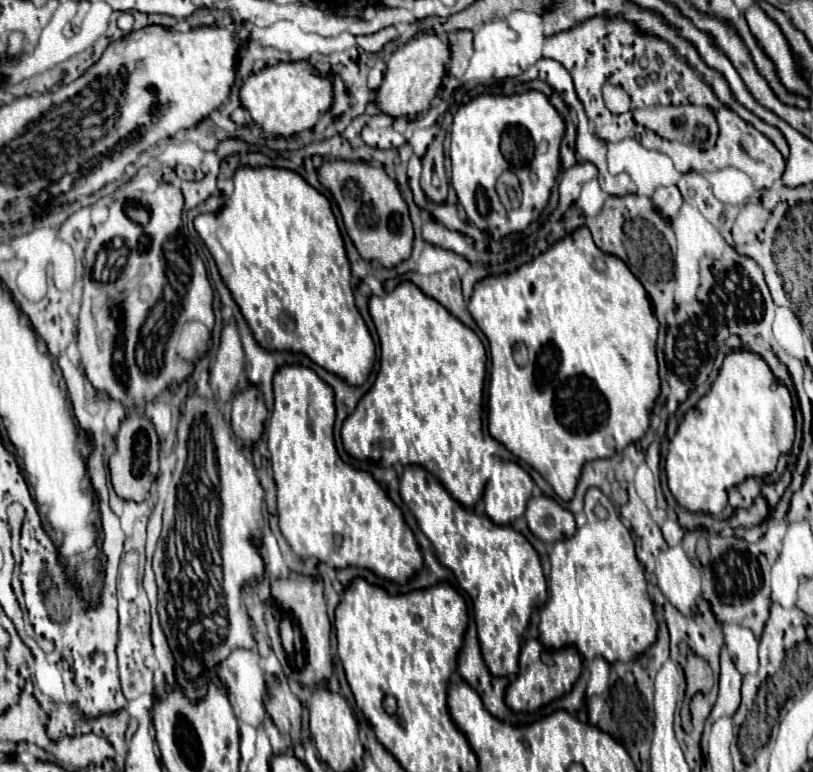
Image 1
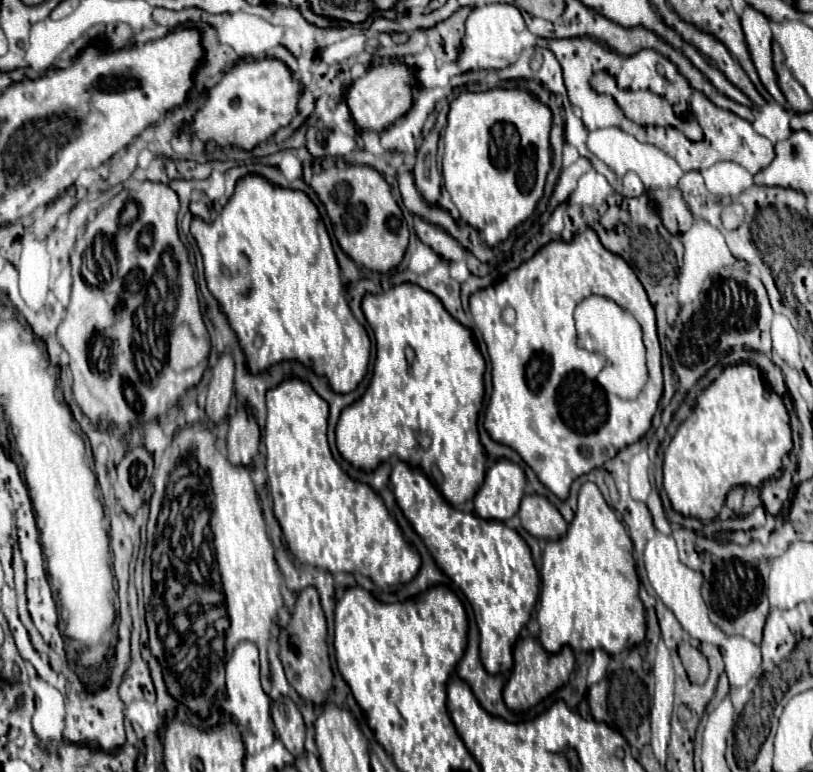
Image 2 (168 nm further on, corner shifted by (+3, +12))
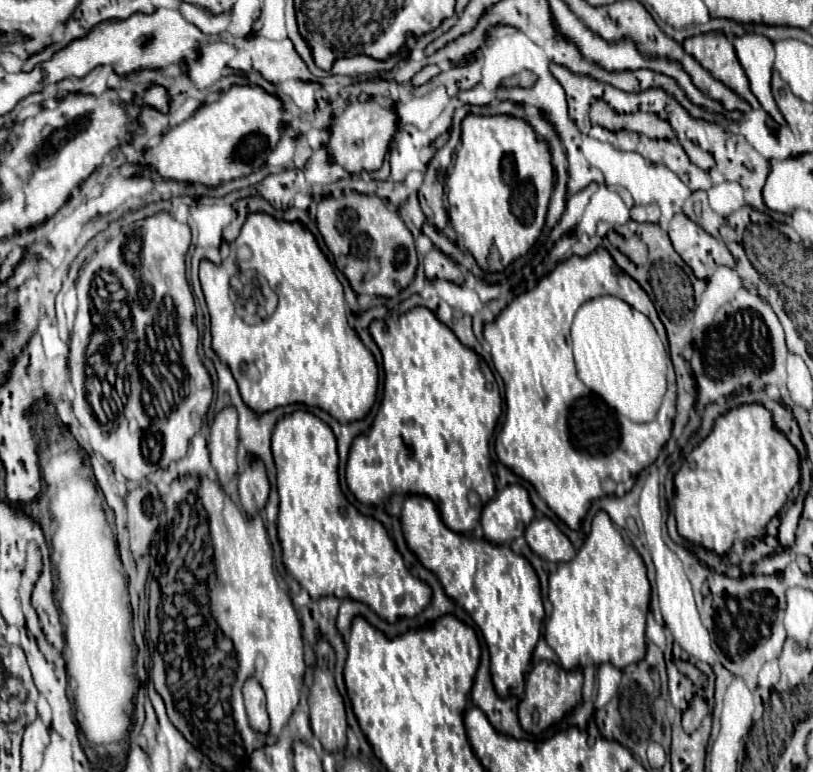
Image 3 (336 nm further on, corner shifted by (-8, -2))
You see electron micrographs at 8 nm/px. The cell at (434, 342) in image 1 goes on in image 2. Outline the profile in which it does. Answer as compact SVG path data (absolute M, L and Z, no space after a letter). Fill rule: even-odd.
M412 283L396 285L380 295L364 295L362 311L376 337L374 375L364 397L340 413L336 425L338 451L354 467L366 471L396 455L408 465L420 467L450 505L462 505L476 495L486 473L486 453L478 435L478 411L484 397L484 357L472 339L472 331L458 325L442 309L442 301L434 293L426 293L426 289ZM406 349L414 351L414 361L406 359Z

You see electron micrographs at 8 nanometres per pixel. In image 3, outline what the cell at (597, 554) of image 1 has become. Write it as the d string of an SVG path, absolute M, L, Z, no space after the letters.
M605 511L593 519L593 529L571 563L559 565L549 577L553 611L545 623L545 639L559 655L563 669L611 663L623 669L645 657L645 617L651 585L641 555L625 545Z

